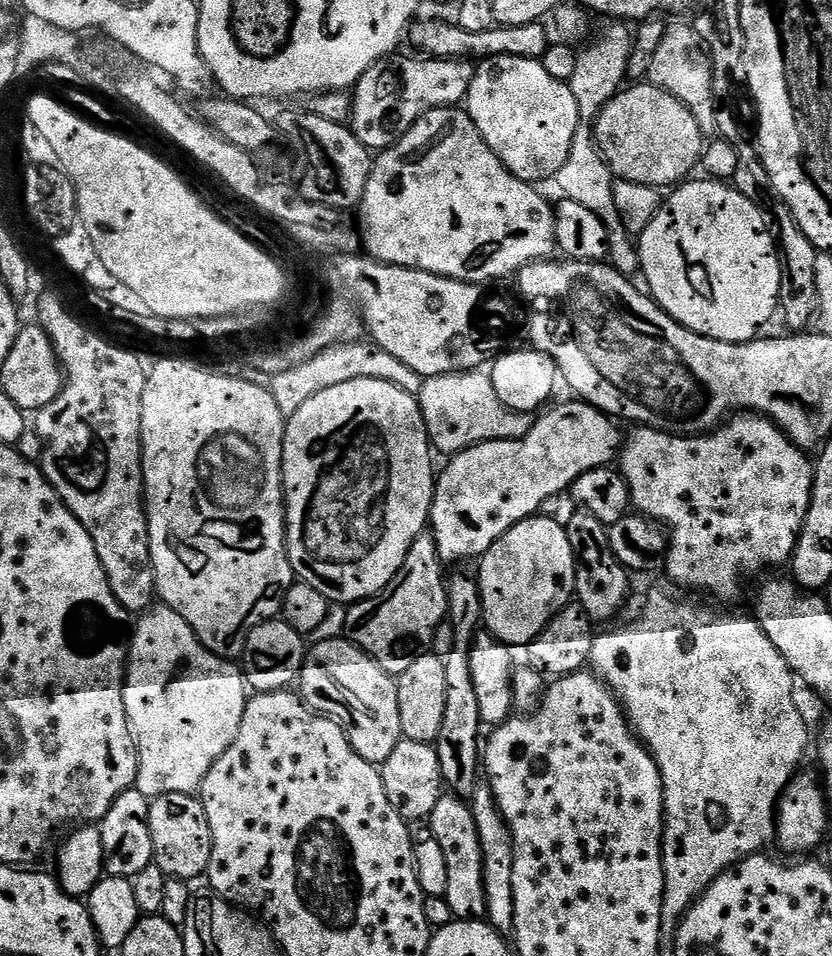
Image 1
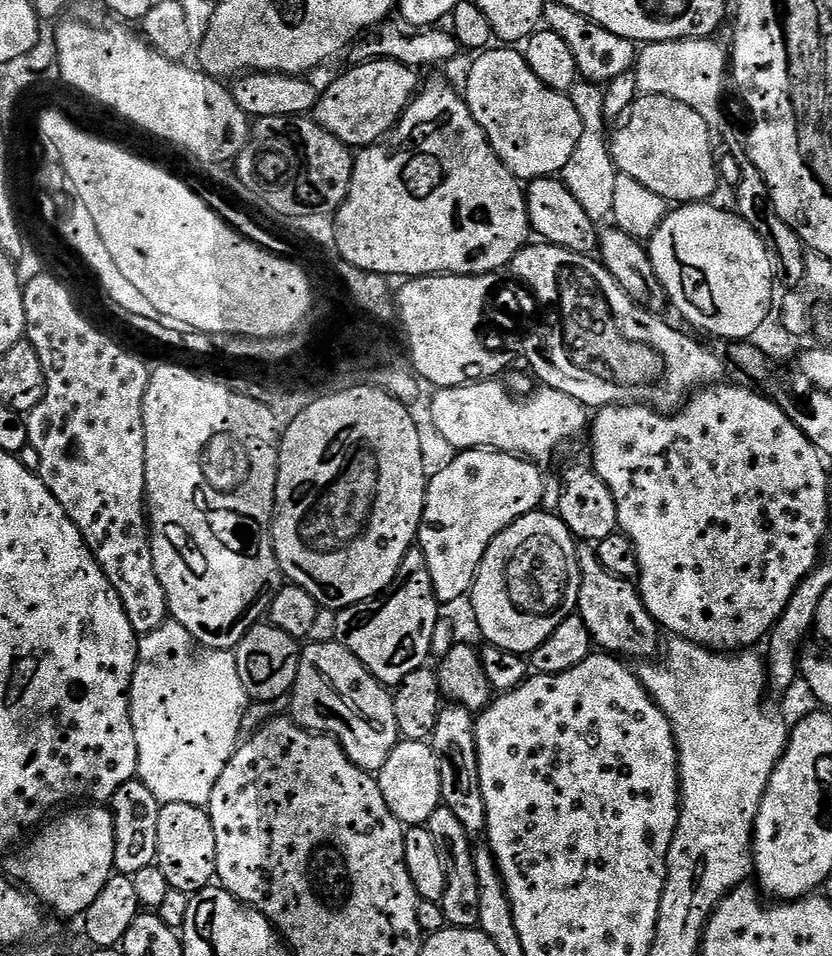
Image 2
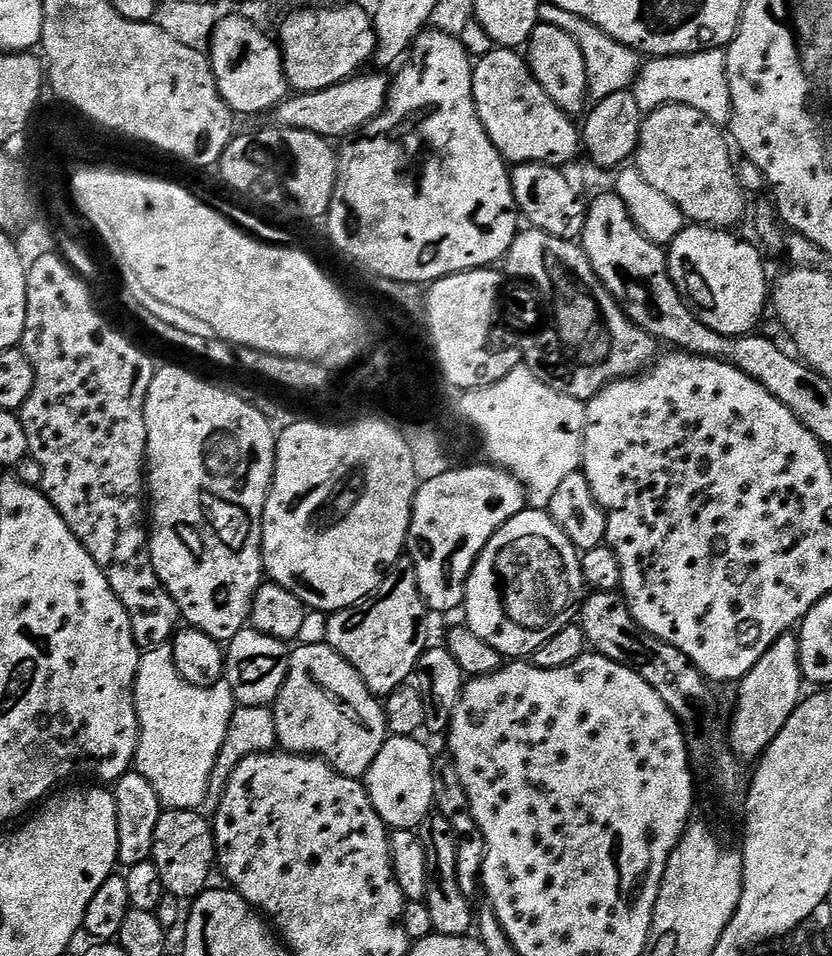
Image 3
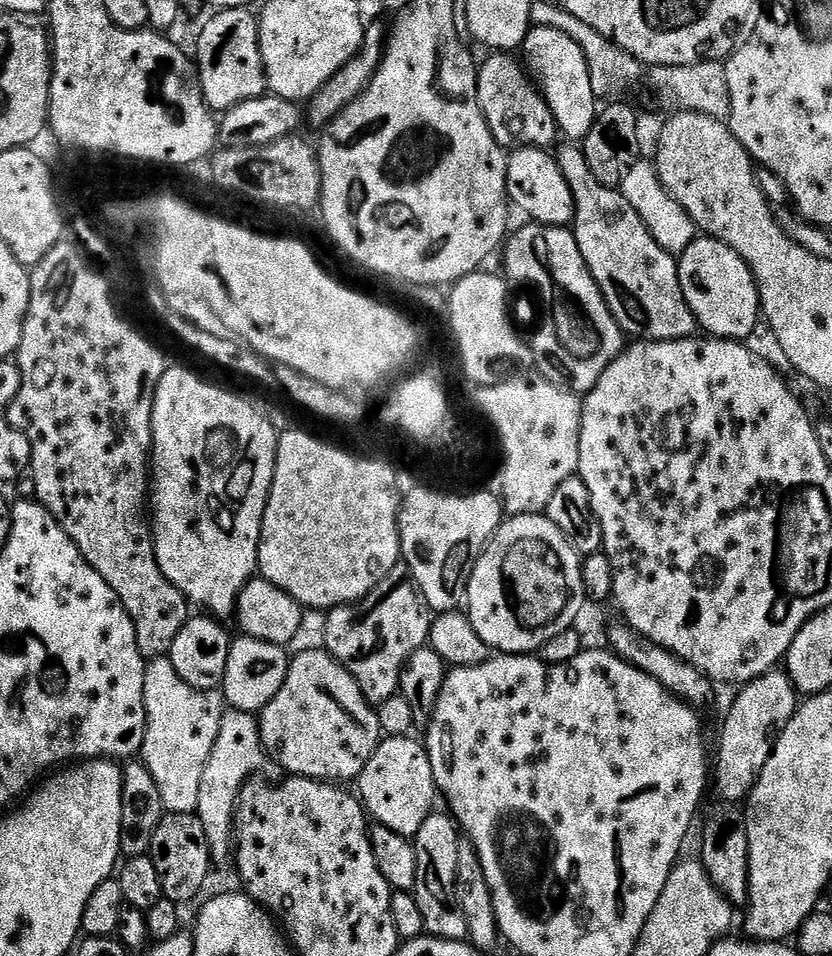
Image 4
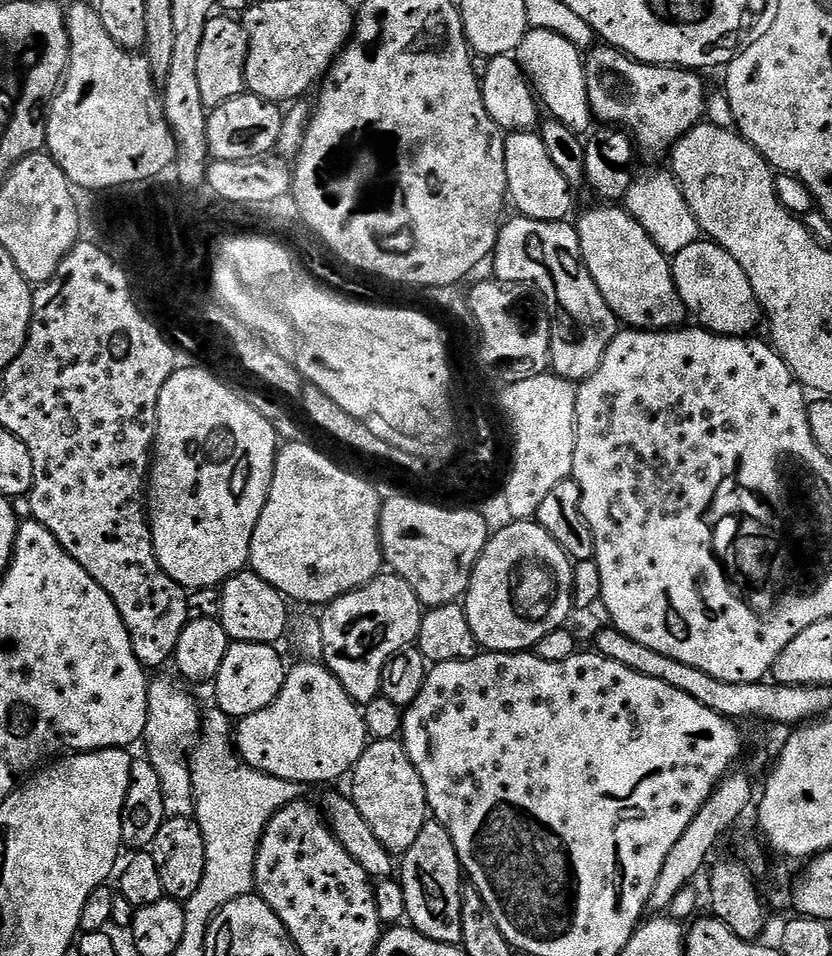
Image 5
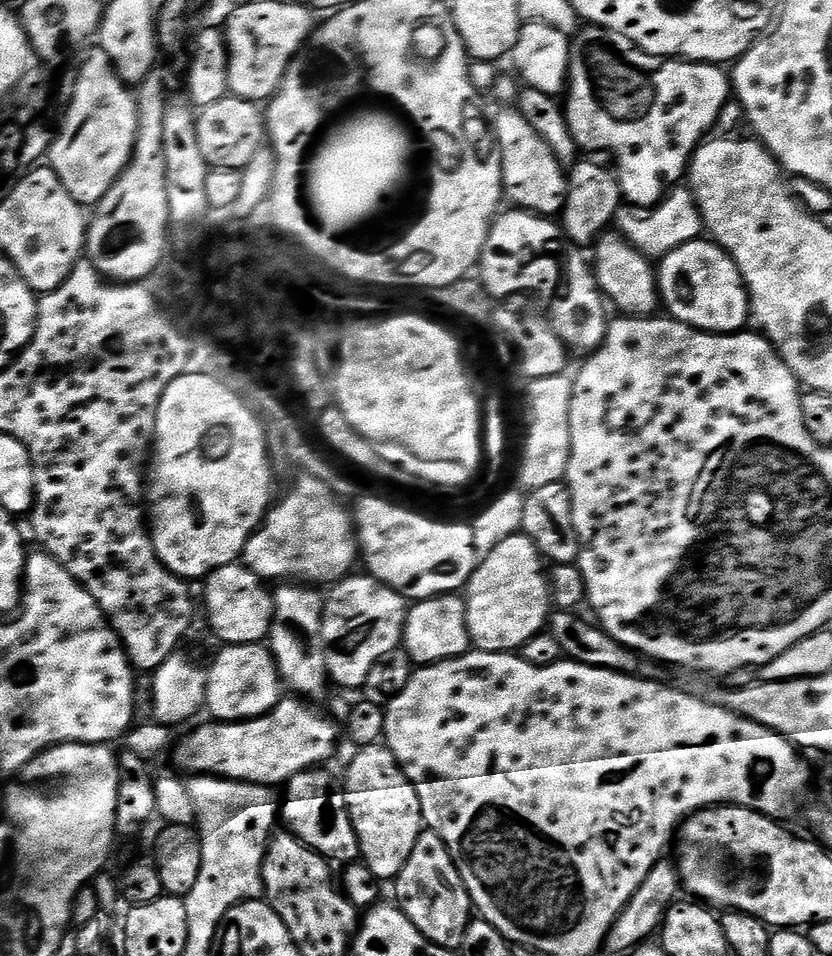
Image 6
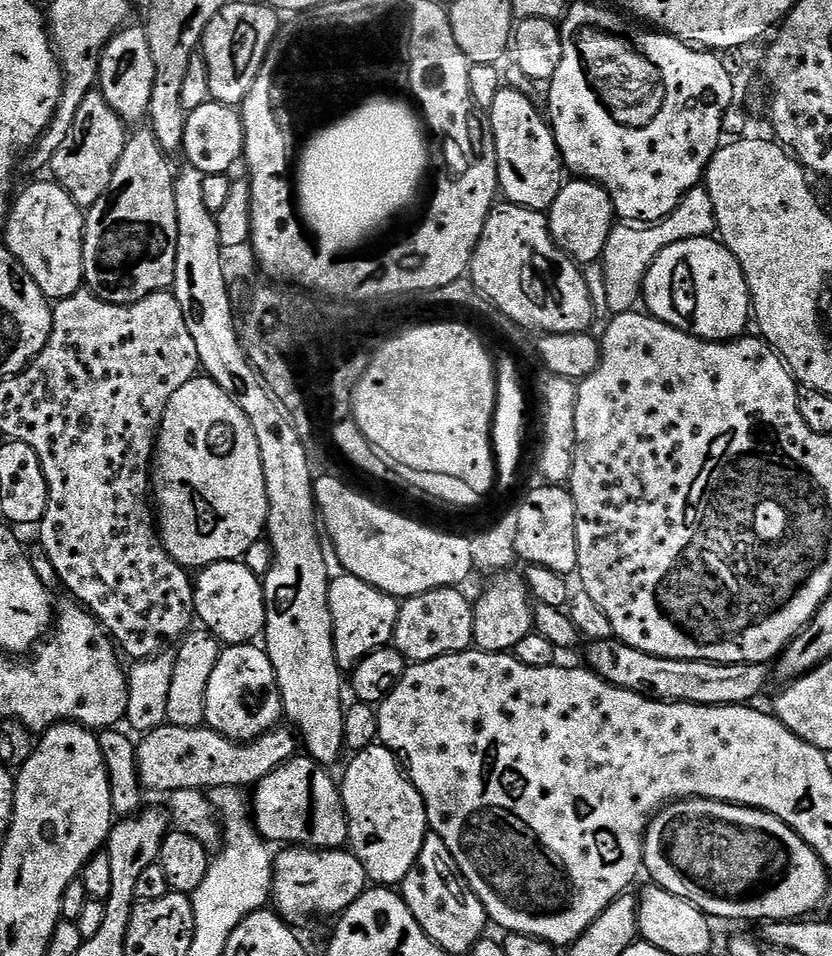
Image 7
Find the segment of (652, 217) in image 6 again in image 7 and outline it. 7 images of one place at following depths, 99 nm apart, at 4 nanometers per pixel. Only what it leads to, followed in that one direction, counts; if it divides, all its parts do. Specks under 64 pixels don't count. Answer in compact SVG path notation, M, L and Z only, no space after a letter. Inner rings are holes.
M697 186L691 188L678 202L678 206L666 218L656 221L655 224L637 226L632 222L620 222L613 227L610 238L606 238L602 263L604 266L604 308L609 313L631 312L641 303L642 285L644 276L650 270L654 258L666 250L666 246L674 246L674 242L686 242L690 238L702 238L712 236L716 232L716 215L714 214L714 202L710 198L707 187Z

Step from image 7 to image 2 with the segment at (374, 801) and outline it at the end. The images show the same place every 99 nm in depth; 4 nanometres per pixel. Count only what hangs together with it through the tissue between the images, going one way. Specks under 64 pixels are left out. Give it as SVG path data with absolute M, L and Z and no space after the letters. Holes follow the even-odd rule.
M401 739L395 750L386 758L386 762L380 767L378 773L382 798L386 798L386 806L405 826L427 825L430 814L434 814L436 808L441 807L440 783L438 782L438 758L434 758L434 750L431 743L422 740Z

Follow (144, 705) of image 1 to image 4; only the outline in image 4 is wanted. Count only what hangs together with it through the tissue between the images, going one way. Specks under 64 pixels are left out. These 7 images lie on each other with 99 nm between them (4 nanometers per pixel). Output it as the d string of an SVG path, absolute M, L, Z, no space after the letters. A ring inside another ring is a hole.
M160 657L145 665L143 700L146 702L147 728L140 758L158 784L164 811L195 812L202 772L217 741L226 707L223 693L217 689L202 692L190 687L180 678L169 657Z

